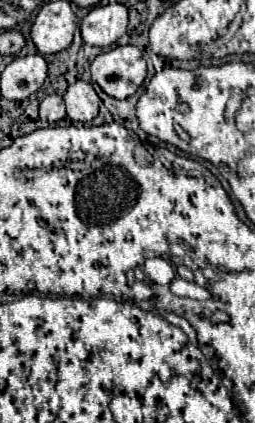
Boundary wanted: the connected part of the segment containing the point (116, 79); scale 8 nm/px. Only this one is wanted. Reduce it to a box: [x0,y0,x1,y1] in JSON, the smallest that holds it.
[92,46,146,100]

